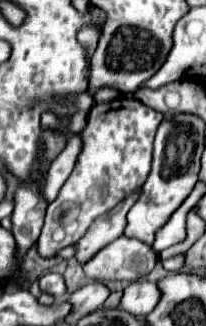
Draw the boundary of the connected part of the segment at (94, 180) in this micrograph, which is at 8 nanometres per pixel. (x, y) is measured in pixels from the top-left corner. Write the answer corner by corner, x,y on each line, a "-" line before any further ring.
118,98
108,104
92,106
84,128
88,144
84,144
78,164
60,188
56,200
46,209
44,226
37,242
39,254
50,258
60,248
72,246
90,228
94,218
110,212
118,202
122,202
122,198
138,192
150,172
154,134
162,120
162,112
150,110
150,106
136,98

